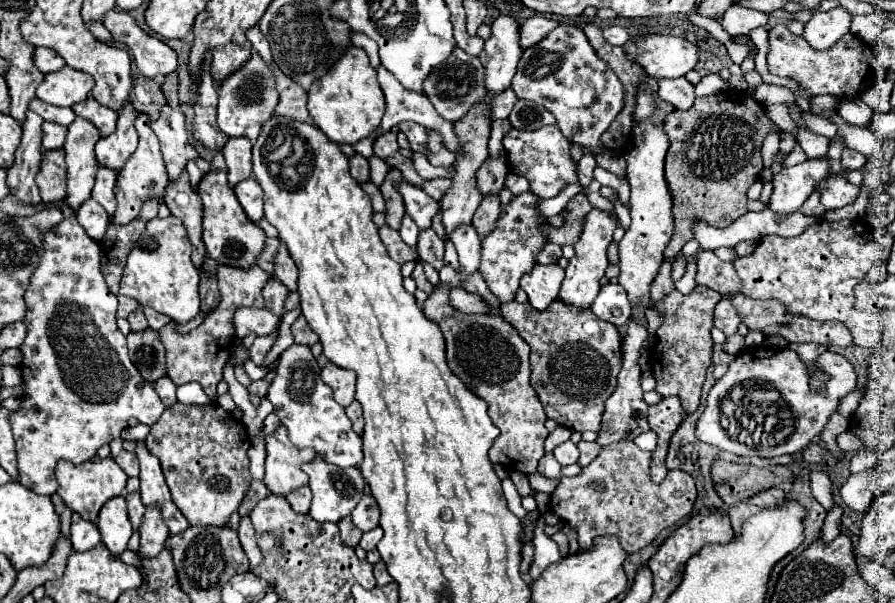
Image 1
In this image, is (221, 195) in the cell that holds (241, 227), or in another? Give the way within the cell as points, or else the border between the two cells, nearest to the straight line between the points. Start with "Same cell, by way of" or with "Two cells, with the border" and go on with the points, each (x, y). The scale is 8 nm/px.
Same cell, by way of (229, 211)

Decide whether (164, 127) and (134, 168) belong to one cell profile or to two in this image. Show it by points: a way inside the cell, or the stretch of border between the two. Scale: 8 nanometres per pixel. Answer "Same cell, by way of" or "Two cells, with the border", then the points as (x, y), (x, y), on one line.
Two cells, with the border (152, 120), (152, 122), (150, 122), (150, 128), (155, 132), (155, 135), (159, 140), (160, 150), (168, 171), (170, 182)

